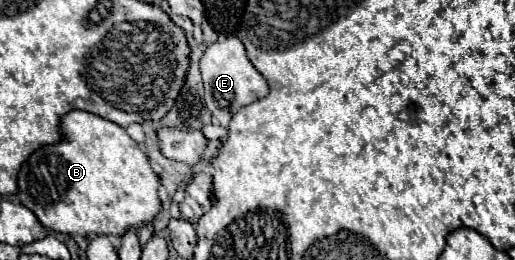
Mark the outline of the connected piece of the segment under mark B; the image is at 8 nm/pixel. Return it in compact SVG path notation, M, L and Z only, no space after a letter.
M72 110L72 112L68 112L68 114L64 116L64 120L62 120L62 124L60 124L60 132L62 132L62 140L60 140L58 144L42 146L40 150L36 150L36 152L22 164L20 174L18 174L18 198L20 198L20 202L22 202L24 206L28 206L28 208L36 214L36 218L38 218L46 228L50 228L50 230L54 230L54 232L70 234L70 236L76 236L76 234L80 234L80 236L88 236L88 234L96 234L96 236L110 236L110 234L122 236L122 234L126 234L126 232L130 232L130 230L138 230L138 228L142 228L144 224L148 224L148 222L154 220L154 216L156 216L158 210L160 210L160 200L158 200L158 194L156 194L156 190L158 190L158 186L160 186L160 180L158 180L158 176L154 174L154 170L152 170L152 166L150 166L146 154L144 154L144 152L140 150L140 146L126 134L126 130L124 130L122 126L118 126L118 124L114 124L114 122L110 122L110 120L104 120L104 118L96 116L96 114L90 114L90 112Z

